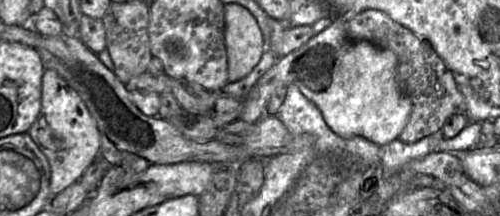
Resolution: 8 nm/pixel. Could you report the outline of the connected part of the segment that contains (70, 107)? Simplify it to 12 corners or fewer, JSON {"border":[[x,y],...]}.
{"border":[[44,71],[28,133],[49,161],[51,197],[100,154],[78,92]]}

